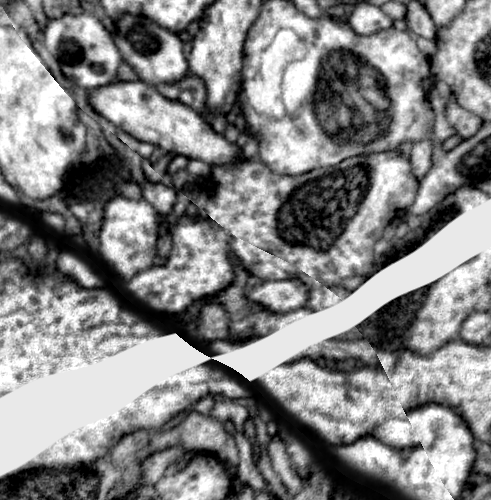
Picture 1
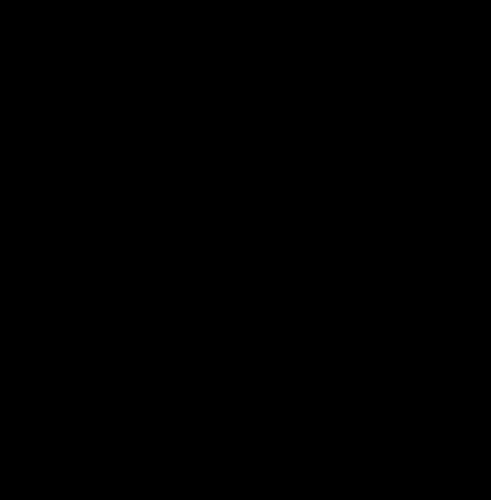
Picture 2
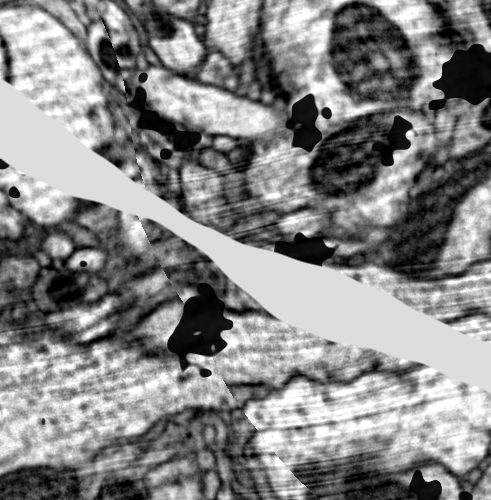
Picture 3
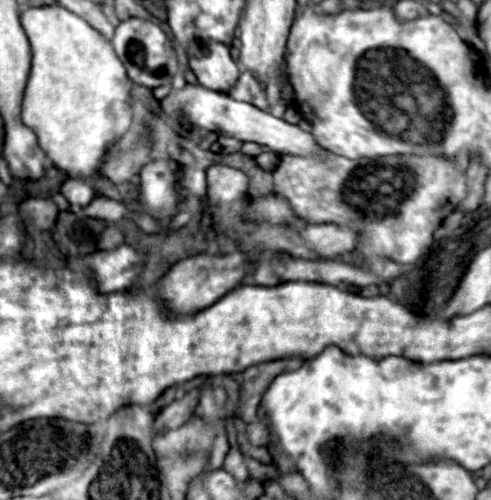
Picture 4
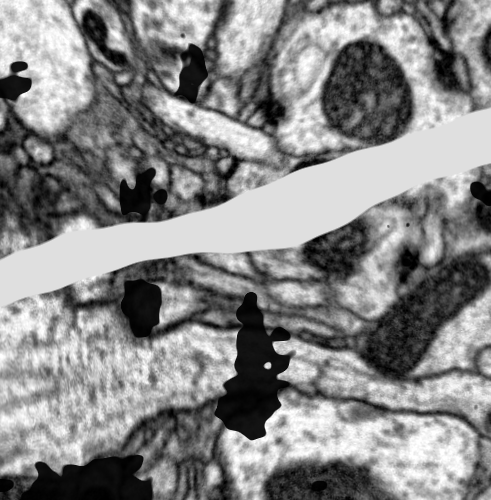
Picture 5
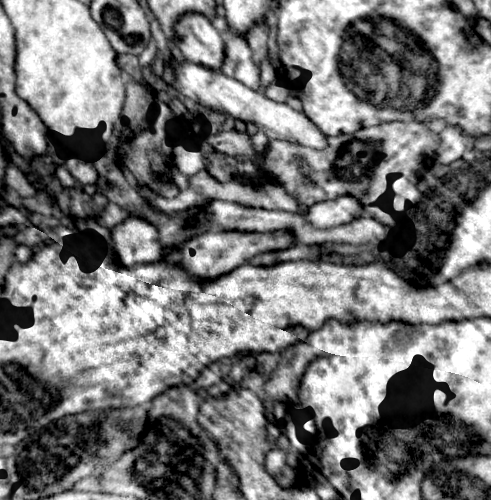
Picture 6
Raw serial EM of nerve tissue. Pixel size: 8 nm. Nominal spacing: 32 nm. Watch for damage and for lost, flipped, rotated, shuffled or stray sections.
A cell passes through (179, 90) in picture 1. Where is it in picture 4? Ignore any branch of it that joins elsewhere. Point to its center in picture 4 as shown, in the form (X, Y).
(249, 89)

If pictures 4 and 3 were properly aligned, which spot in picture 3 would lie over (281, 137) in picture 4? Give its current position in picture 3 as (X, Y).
(255, 123)

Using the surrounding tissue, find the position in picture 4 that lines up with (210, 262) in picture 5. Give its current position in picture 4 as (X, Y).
(253, 218)

